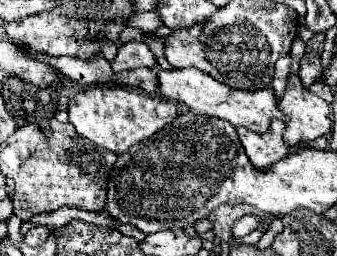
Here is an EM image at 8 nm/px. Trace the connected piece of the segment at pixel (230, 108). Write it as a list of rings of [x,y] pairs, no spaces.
[[[155,66],[153,70],[157,72],[157,78],[159,78],[159,92],[165,98],[183,102],[185,106],[189,106],[191,110],[197,110],[201,114],[227,120],[235,128],[245,126],[247,130],[253,130],[257,134],[265,134],[271,126],[271,118],[279,118],[279,120],[287,122],[287,116],[279,110],[279,100],[277,100],[271,86],[257,90],[257,92],[247,92],[247,90],[235,90],[235,88],[229,88],[225,84],[219,84],[209,74],[205,74],[197,68],[161,70],[159,66]]]

